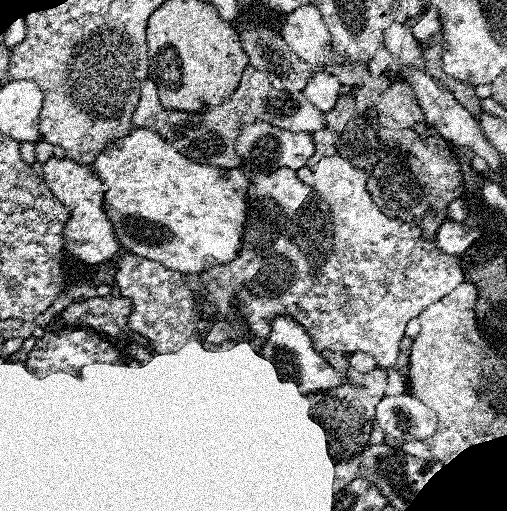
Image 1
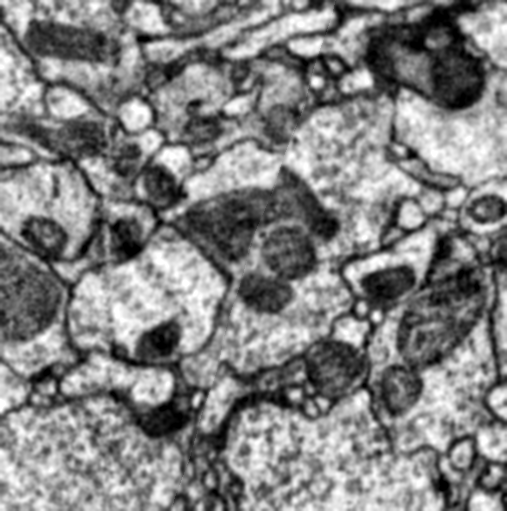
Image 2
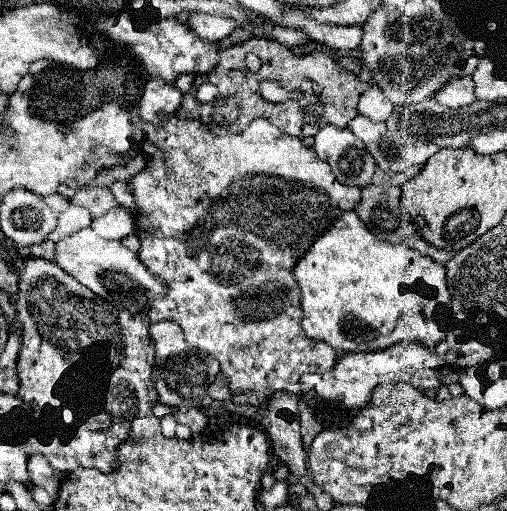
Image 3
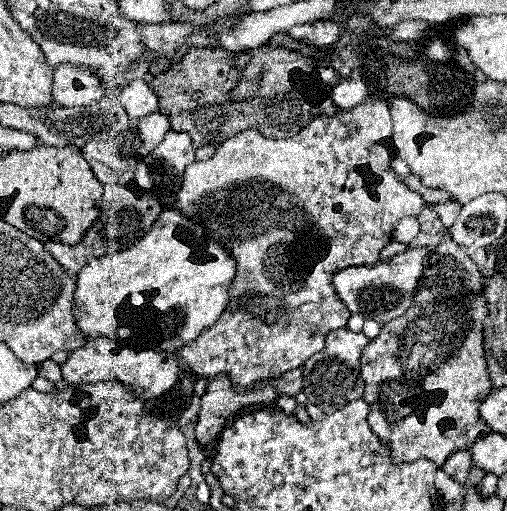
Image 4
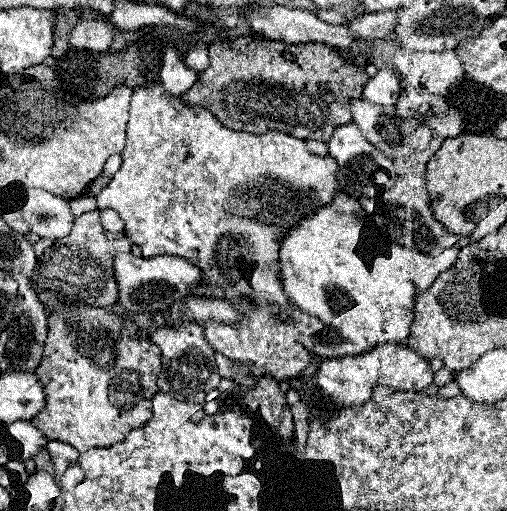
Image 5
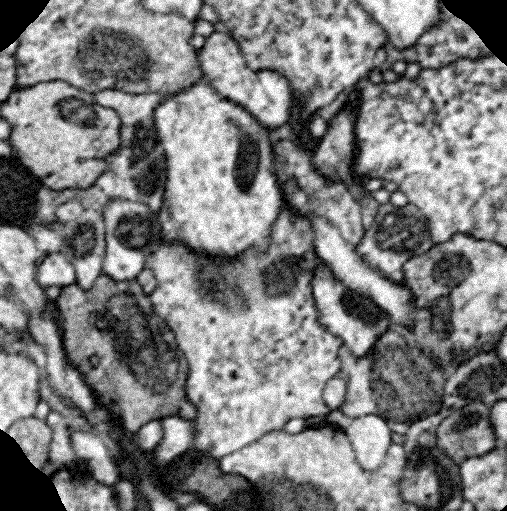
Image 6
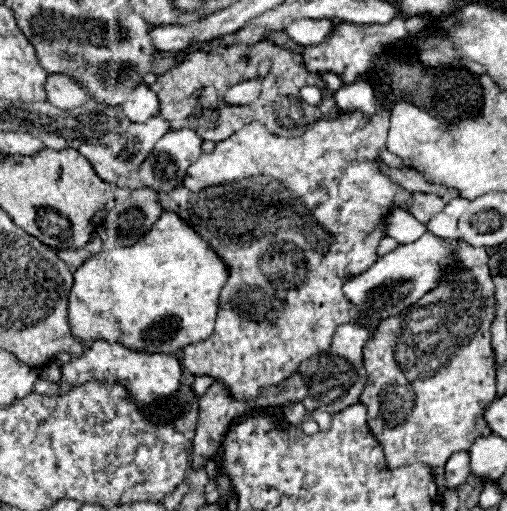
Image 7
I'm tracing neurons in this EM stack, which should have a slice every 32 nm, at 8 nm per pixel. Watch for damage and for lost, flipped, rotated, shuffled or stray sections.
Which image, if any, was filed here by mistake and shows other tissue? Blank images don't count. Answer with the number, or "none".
none

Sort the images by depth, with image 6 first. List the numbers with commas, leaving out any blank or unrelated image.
6, 5, 1, 4, 2, 7, 3

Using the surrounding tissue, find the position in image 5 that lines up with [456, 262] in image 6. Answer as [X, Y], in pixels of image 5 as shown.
[129, 397]

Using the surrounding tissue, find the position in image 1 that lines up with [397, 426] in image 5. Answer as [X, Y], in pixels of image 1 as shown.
[25, 214]

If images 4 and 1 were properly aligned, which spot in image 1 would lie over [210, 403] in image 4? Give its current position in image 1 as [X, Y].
[95, 307]

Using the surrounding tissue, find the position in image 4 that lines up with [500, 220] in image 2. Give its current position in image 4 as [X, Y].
[496, 233]

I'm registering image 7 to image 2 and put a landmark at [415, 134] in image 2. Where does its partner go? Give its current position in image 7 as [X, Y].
[411, 147]

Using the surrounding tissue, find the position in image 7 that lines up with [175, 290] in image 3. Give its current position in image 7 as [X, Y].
[342, 292]

